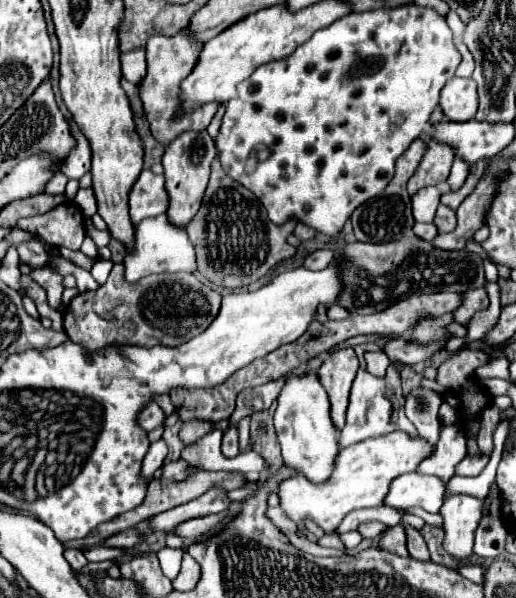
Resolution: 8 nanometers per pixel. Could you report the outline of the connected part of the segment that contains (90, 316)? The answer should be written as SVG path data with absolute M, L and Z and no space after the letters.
M112 254L114 268L104 286L72 298L64 312L64 332L72 342L88 350L108 344L176 346L206 330L220 310L220 292L202 284L192 274L152 274L140 282L126 284L122 278L122 254Z

